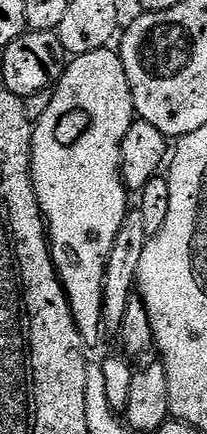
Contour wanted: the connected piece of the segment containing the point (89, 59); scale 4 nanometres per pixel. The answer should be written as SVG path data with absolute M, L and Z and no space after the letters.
M111 48L74 55L53 89L55 95L49 109L39 122L34 123L31 132L31 179L47 227L55 270L63 281L63 291L67 293L83 345L91 348L99 338L99 330L104 329L103 286L106 284L107 262L129 213L129 191L123 182L121 144L137 115L123 62Z

